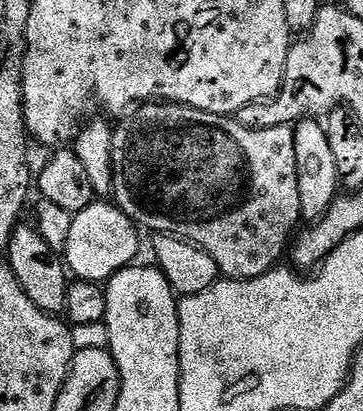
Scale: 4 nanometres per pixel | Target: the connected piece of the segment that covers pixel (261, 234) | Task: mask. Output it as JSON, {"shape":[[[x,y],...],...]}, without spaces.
{"shape":[[[148,102],[133,114],[129,120],[115,125],[112,134],[112,169],[114,170],[114,200],[118,207],[141,229],[149,228],[149,233],[162,236],[177,236],[196,244],[218,266],[220,276],[226,280],[249,280],[266,274],[281,263],[280,255],[285,255],[290,237],[297,231],[296,223],[301,223],[300,203],[298,202],[298,164],[294,162],[294,131],[289,125],[273,128],[251,128],[242,126],[239,119],[230,116],[210,114],[206,110],[194,110],[185,104]]]}

